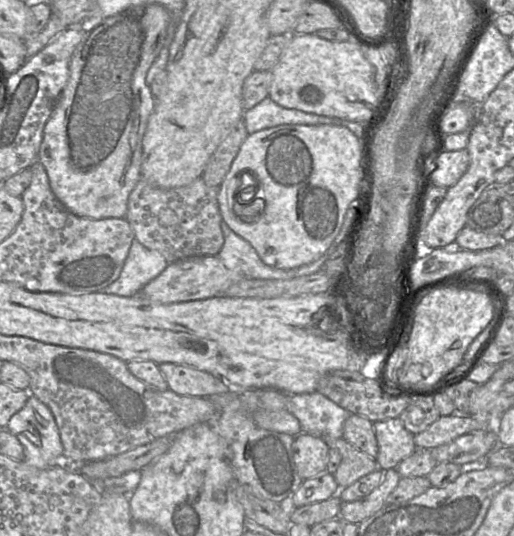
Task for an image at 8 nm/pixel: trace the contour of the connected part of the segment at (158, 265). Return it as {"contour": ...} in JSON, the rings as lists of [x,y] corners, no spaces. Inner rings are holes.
{"contour":[[[134,239],[119,277],[100,292],[121,297],[138,295],[168,264],[158,251],[148,249]]]}

